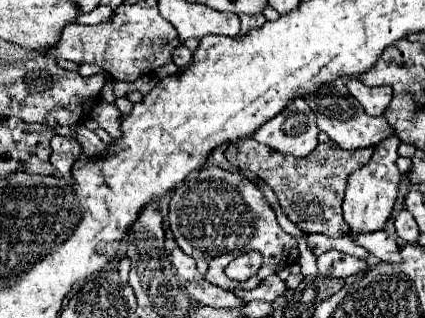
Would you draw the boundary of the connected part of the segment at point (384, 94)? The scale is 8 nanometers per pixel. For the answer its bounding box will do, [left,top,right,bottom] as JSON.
[346,77,392,115]

